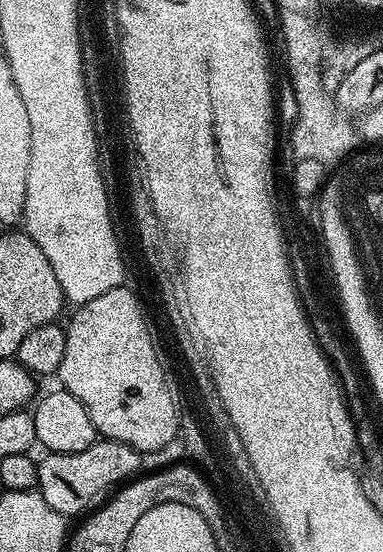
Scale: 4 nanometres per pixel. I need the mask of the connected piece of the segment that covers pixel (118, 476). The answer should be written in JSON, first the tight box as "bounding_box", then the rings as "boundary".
{"bounding_box":[36,440,143,516],"boundary":[[[98,440],[83,448],[83,452],[46,453],[44,457],[37,463],[36,489],[40,490],[43,500],[47,500],[51,508],[55,508],[55,512],[72,516],[92,511],[110,491],[132,479],[142,469],[140,466],[143,454],[122,442]]]}

